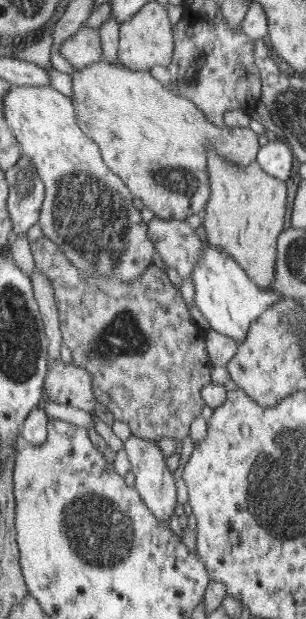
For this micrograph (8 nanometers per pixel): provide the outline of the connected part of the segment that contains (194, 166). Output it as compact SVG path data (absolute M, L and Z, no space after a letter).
M99 62L96 65L90 65L83 69L77 69L73 77L71 77L71 85L73 85L73 96L71 96L73 106L76 107L77 118L79 119L80 128L93 142L100 147L100 153L103 155L104 162L112 169L113 174L118 175L130 188L131 192L136 195L141 205L149 207L154 212L154 216L159 216L161 220L179 220L185 221L187 216L191 214L200 214L208 202L211 200L211 179L208 177L208 147L214 144L216 150L224 155L229 162L235 162L237 166L249 166L251 162L257 158L260 152L258 134L250 127L227 127L215 126L201 112L201 109L188 98L182 97L177 93L169 90L160 81L157 81L149 71L133 71L123 66L114 66L108 63Z

